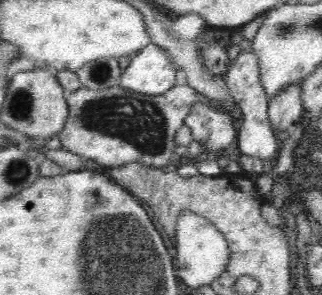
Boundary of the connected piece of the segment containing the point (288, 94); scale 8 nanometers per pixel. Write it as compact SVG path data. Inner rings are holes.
M302 82L290 84L278 96L270 98L267 115L269 116L270 127L276 135L286 132L288 128L292 127L292 124L298 122L303 111L301 86Z

